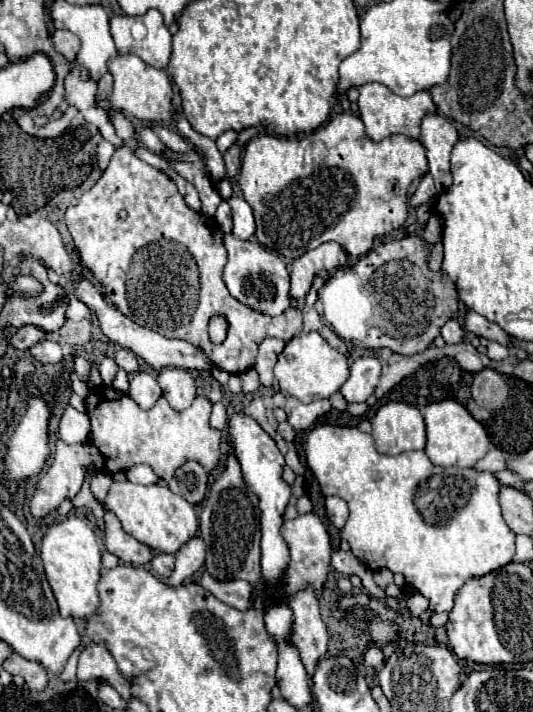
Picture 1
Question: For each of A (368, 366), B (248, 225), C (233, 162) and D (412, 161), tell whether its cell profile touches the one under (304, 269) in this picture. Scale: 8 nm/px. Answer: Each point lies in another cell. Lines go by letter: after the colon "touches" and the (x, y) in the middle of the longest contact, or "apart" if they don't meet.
A: apart
B: apart
C: apart
D: touches (321, 244)

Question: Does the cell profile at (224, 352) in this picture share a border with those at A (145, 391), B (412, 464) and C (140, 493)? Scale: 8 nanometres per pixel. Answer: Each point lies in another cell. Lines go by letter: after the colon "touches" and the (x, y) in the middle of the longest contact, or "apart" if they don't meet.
A: apart
B: apart
C: apart

